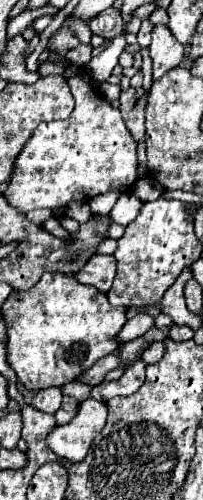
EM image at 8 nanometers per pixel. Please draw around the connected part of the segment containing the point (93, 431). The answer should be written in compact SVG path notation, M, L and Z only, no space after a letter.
M93 398L81 402L81 410L77 418L65 426L57 426L49 432L47 444L51 450L71 462L81 462L89 452L93 438L103 430L107 420L105 402L97 402Z

